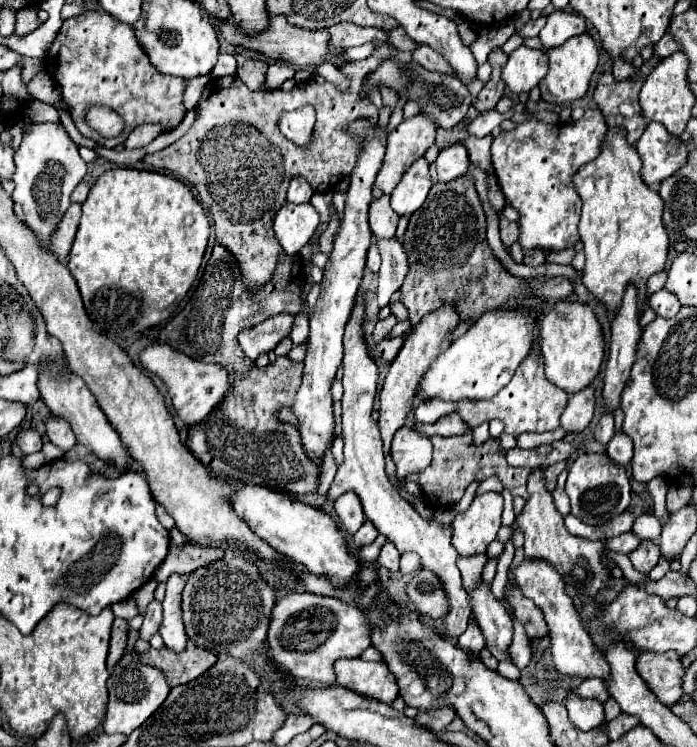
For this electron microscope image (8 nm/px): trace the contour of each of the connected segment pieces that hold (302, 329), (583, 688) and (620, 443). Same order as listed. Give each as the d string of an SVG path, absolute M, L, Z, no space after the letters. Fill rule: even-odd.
M306 314L295 315L294 326L290 338L295 345L305 342L309 335L309 320Z
M588 678L574 692L578 692L578 696L582 696L582 698L594 698L604 704L610 698L608 690L604 690L604 688L606 688L606 684L600 678Z
M616 432L616 436L612 438L612 442L608 444L606 454L616 464L622 464L622 466L630 464L630 460L632 460L632 444L630 444L630 438L624 432Z

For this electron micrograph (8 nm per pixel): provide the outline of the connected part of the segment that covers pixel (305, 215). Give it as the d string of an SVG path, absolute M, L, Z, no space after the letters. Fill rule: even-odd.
M284 202L274 216L274 234L286 254L298 254L300 248L308 244L318 224L320 216L312 204Z

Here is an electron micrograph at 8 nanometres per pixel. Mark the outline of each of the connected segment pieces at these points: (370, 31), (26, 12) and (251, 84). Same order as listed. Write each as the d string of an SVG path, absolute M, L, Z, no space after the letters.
M340 22L328 28L334 44L338 44L338 48L352 48L352 46L362 46L366 42L386 42L388 32L380 30L380 28L362 28L356 26L352 22Z
M22 8L16 12L16 24L15 24L15 33L16 34L30 34L34 32L38 26L40 26L40 20L36 16L36 8Z
M236 54L236 62L238 62L236 74L242 78L242 82L250 90L260 90L264 84L268 64L264 60L256 60L256 58L250 58L244 54Z

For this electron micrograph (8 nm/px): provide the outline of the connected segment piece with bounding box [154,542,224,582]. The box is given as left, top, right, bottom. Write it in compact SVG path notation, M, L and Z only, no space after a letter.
M186 542L180 548L174 548L168 552L166 560L158 566L158 572L154 572L154 578L158 582L166 582L170 574L192 574L198 568L204 568L216 560L222 560L224 552L222 550L210 550L210 548L202 548L198 544L190 544Z

